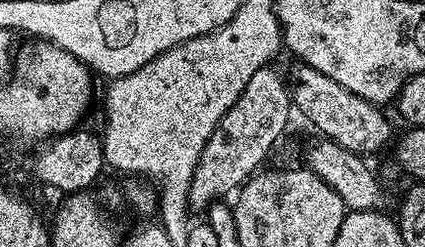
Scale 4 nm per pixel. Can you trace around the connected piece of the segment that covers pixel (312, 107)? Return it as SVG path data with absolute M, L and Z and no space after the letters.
M297 62L296 67L286 71L288 95L292 99L292 106L300 111L321 131L325 140L342 145L342 149L350 149L355 155L369 157L375 151L380 151L392 139L392 127L377 104L366 101L338 81L326 77L326 73L318 73L310 65Z

